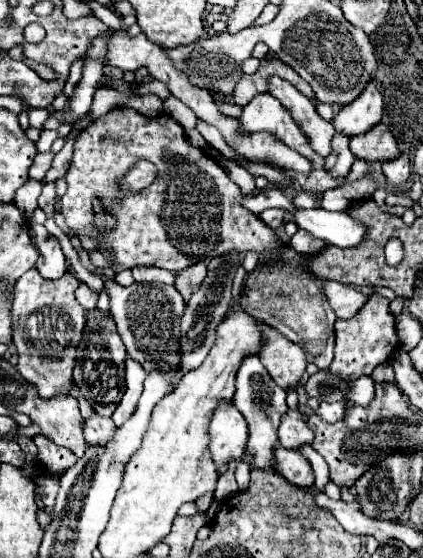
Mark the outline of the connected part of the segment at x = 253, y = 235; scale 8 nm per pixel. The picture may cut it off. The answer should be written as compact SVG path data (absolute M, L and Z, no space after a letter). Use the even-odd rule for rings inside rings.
M112 108L106 116L94 120L86 130L78 134L74 142L74 156L64 178L68 184L68 190L62 196L62 216L66 218L66 224L74 232L80 232L84 228L96 230L100 234L96 236L96 240L110 254L112 262L130 270L136 266L156 266L178 272L194 262L214 258L230 250L238 250L242 254L254 250L262 260L288 250L288 246L280 242L278 234L272 228L268 228L256 214L242 206L242 200L246 196L242 194L238 184L230 180L224 168L208 158L200 148L192 146L184 134L184 128L168 114L148 118L136 110ZM138 160L152 162L158 168L158 176L148 188L120 196L120 180ZM94 200L100 200L108 214L116 220L114 228L100 228L96 224L96 212L92 206Z

